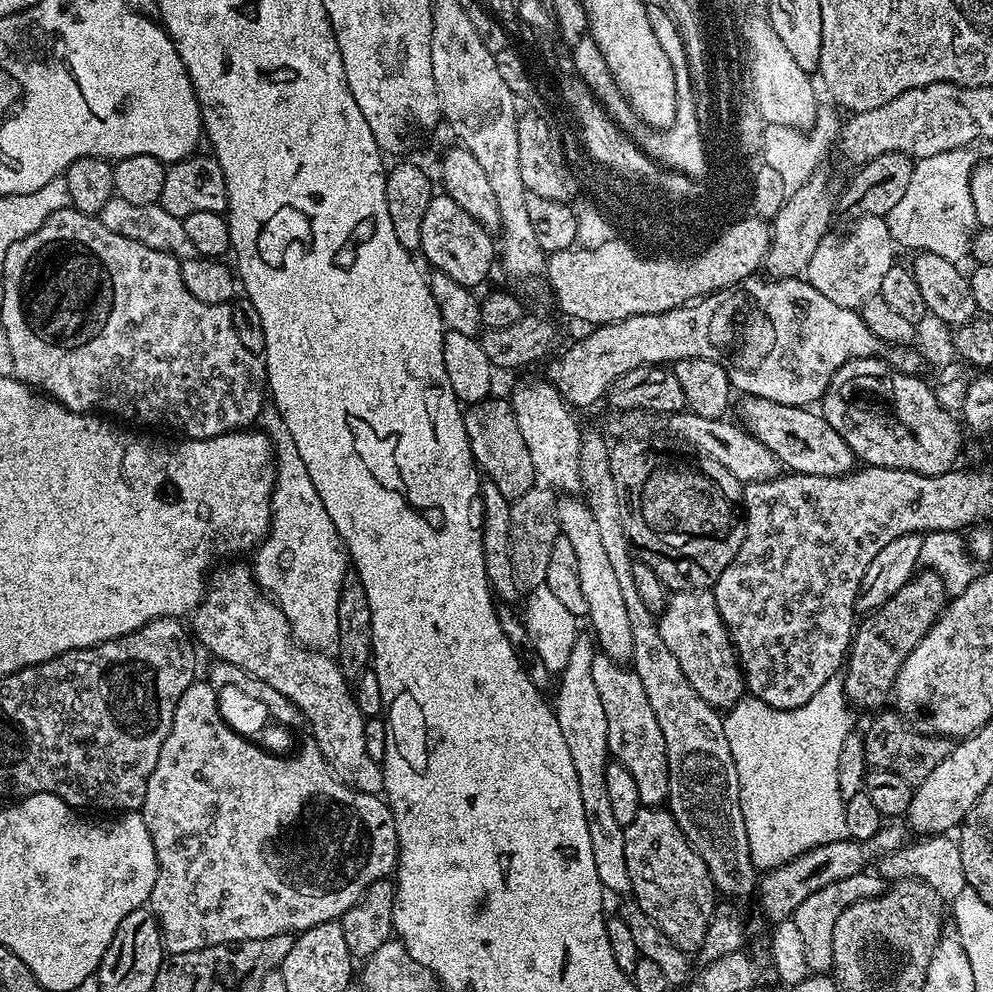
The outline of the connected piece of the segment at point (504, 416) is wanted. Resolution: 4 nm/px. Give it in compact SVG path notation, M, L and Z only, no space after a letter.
M496 399L479 400L477 404L467 405L464 425L477 468L487 480L494 482L494 486L498 486L501 494L511 502L522 498L526 490L534 487L538 477L534 462L530 462L530 450L526 450L526 442L518 431L518 418L514 418L511 403L507 399Z

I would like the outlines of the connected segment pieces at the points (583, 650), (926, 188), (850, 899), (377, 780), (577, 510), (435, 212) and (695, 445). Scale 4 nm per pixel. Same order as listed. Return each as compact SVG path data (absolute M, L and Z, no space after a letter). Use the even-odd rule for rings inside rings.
M588 634L577 635L574 650L570 650L570 659L558 672L558 683L554 688L554 711L558 718L558 726L562 729L562 739L570 750L574 771L578 773L578 790L582 794L582 811L586 813L586 830L590 830L594 870L598 870L598 878L609 893L628 894L631 893L632 887L630 874L626 870L624 825L615 820L606 791L606 770L610 763L610 753L606 714L602 710L602 698L598 698L598 689L594 686L592 673L593 660L597 655L593 637Z
M971 147L946 150L934 157L922 157L915 161L910 174L910 186L906 186L906 194L895 203L887 214L888 229L893 241L904 248L914 248L918 252L939 254L948 261L960 262L969 253L971 239L977 229L974 214L974 200L970 198L970 174L976 165L977 153L972 153Z
M865 870L858 874L850 874L850 878L842 878L838 882L830 882L830 886L822 886L822 890L814 890L802 906L792 915L793 922L798 926L802 934L802 943L806 950L806 966L809 973L828 974L832 970L832 959L834 958L834 934L832 933L832 921L850 906L859 900L869 900L875 896L880 896L886 891L886 883L880 876L875 876L872 870ZM826 915L828 916L826 918Z
M228 562L225 563L228 564L225 568L215 569L204 593L204 599L190 616L190 621L192 620L190 628L195 639L199 643L201 640L216 655L217 661L238 666L246 670L248 676L266 682L266 686L274 686L274 690L286 694L286 698L290 698L290 702L294 702L294 706L302 710L307 727L312 727L311 739L318 746L322 758L326 758L330 770L347 788L352 788L356 792L365 792L371 796L383 793L384 770L378 761L370 758L370 754L366 754L364 737L366 718L358 710L349 677L342 674L340 665L331 655L309 650L298 643L292 634L292 628L288 625L286 614L276 605L275 600L262 591L256 582L253 569L249 565L247 568L240 563L244 562Z
M564 494L557 499L556 513L560 523L560 531L565 538L570 541L570 546L574 550L578 561L578 578L582 581L582 595L586 598L588 607L587 623L592 623L590 629L599 651L605 656L617 662L628 662L632 659L632 639L630 638L630 618L626 618L626 602L622 599L622 586L618 586L618 578L614 575L614 570L602 547L600 541L598 522L594 522L592 511L583 499L577 498L572 494Z
M447 194L433 195L426 215L422 217L422 242L419 251L424 252L431 267L437 272L454 278L462 286L475 289L488 276L488 271L498 260L498 244L493 233L471 217L466 210Z
M687 410L671 413L667 420L670 435L677 436L684 444L689 444L692 447L689 449L695 450L699 455L709 456L714 462L726 466L726 470L730 470L730 474L734 474L734 478L741 482L772 480L781 475L782 465L779 458L765 444L758 442L758 438L744 431L739 423L731 424L728 418L702 418L702 414Z

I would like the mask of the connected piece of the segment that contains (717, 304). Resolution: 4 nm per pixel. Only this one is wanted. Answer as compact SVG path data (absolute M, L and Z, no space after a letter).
M749 278L743 284L733 287L731 291L724 295L705 296L695 302L689 302L682 308L674 310L666 310L658 314L642 314L641 316L631 316L625 320L613 320L610 324L602 324L588 330L588 333L581 338L577 344L572 344L568 348L568 353L561 358L560 364L556 364L549 370L547 379L560 392L561 396L568 401L573 409L588 408L596 399L603 397L607 393L611 384L618 379L622 374L626 374L630 370L634 370L643 364L663 364L671 365L677 360L685 360L686 358L706 358L707 360L716 360L726 370L728 381L732 383L733 389L737 393L745 396L758 396L760 398L770 398L770 402L782 402L790 406L812 406L823 397L825 390L830 386L830 382L834 378L834 374L843 366L847 360L857 360L858 358L866 358L867 356L876 356L879 353L879 348L882 348L882 341L876 337L870 330L870 326L866 326L866 322L862 322L859 311L854 308L843 308L837 306L835 302L830 302L830 298L826 298L826 294L818 294L818 290L814 290L814 286L808 283L807 279L773 279L765 278Z

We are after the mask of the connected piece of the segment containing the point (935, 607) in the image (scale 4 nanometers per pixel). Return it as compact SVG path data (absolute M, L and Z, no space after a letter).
M920 570L889 601L876 611L869 611L863 617L865 620L861 619L855 625L846 667L842 672L844 693L853 705L865 704L866 707L872 708L884 699L889 699L902 662L934 626L945 607L946 593L943 582L934 572Z

